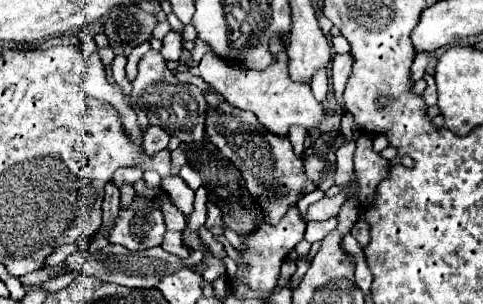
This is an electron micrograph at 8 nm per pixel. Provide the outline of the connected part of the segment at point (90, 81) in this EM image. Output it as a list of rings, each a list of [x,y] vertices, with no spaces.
[[[86,54],[88,58],[88,68],[86,68],[86,78],[82,82],[82,88],[98,98],[98,100],[104,100],[108,104],[112,104],[120,114],[122,114],[122,122],[124,122],[124,128],[126,132],[138,140],[140,140],[140,128],[138,128],[138,122],[136,122],[136,112],[132,110],[132,106],[126,102],[126,96],[122,94],[120,86],[110,86],[108,80],[106,80],[106,70],[104,70],[104,64],[102,60],[98,58],[98,54]]]

